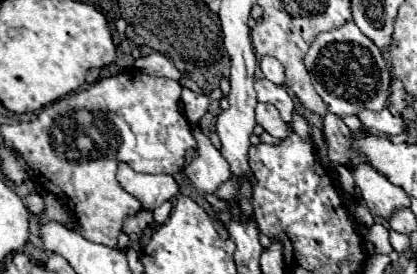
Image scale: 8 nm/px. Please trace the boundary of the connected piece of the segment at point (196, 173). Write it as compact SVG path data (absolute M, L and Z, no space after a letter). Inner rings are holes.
M195 126L191 128L197 140L197 158L193 158L183 172L201 192L213 194L223 182L229 180L231 176L229 164L225 162L225 158L221 158L221 152L211 144L211 140L199 128Z

